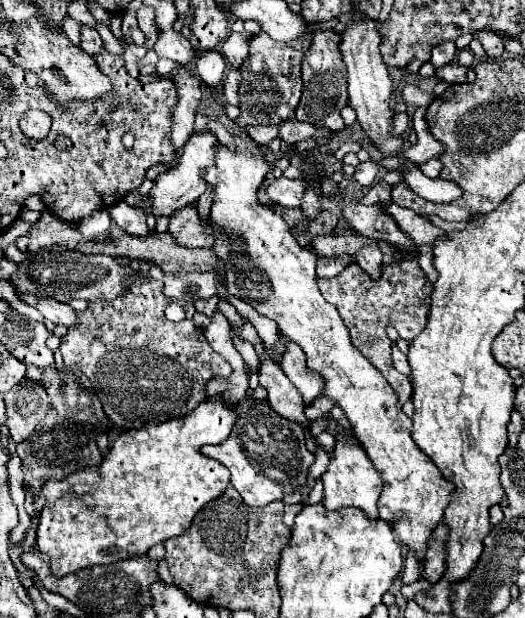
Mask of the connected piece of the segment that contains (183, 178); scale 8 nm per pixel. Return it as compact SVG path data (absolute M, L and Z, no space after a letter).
M208 130L202 134L192 134L184 146L184 152L180 156L180 164L176 168L166 170L164 174L162 172L158 174L154 188L148 192L148 196L152 200L150 208L152 208L152 214L156 218L158 216L170 216L174 210L196 202L204 194L206 182L200 178L200 170L214 164L214 144L216 144L216 136Z

